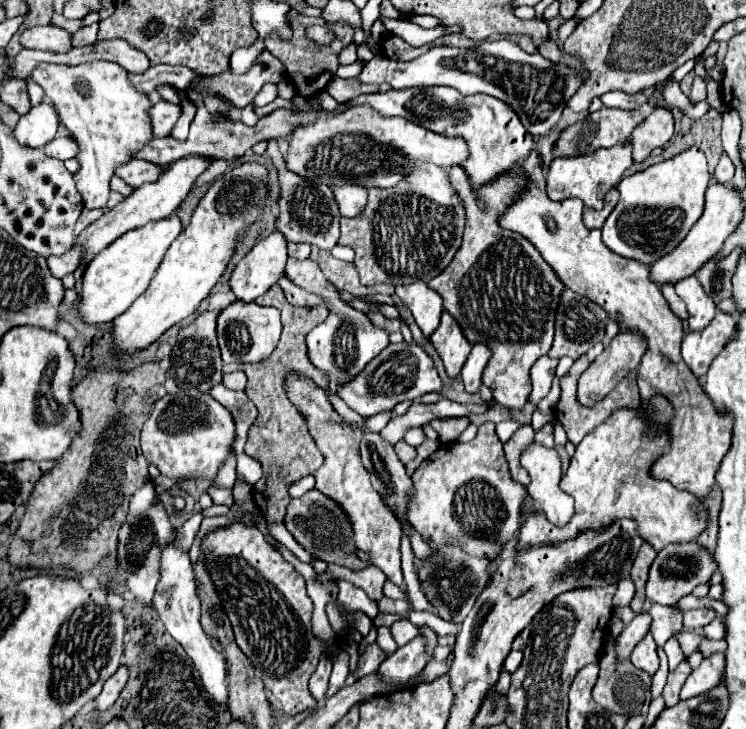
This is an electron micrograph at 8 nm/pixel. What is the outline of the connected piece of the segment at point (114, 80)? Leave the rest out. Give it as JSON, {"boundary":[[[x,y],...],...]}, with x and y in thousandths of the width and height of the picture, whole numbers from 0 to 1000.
{"boundary":[[[125,82],[125,85],[114,85],[106,91],[87,91],[87,88],[52,88],[44,99],[42,107],[60,123],[63,134],[74,143],[82,170],[92,178],[92,184],[103,192],[106,198],[106,211],[101,214],[106,222],[106,233],[98,239],[98,247],[111,269],[111,283],[114,285],[141,285],[143,274],[146,274],[146,252],[149,244],[154,241],[154,233],[170,222],[176,222],[176,217],[181,217],[181,211],[205,192],[205,176],[202,176],[202,137],[192,123],[184,123],[176,112],[173,112],[173,99],[146,82]]]}

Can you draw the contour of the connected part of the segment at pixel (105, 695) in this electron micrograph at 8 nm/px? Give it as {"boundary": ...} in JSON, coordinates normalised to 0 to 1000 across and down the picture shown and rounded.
{"boundary":[[[160,914],[160,919],[138,938],[135,952],[127,957],[127,974],[143,974],[154,966],[154,960],[160,957],[160,949],[165,947],[168,936],[170,936],[173,925],[170,925],[170,914]]]}

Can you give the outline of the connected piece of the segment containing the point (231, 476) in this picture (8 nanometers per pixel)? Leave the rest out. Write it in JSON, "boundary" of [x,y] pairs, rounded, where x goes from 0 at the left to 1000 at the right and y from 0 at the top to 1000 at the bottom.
{"boundary":[[[310,623],[310,628],[304,628],[304,634],[299,636],[299,642],[294,645],[294,653],[288,658],[288,667],[299,667],[299,669],[311,671],[316,657],[316,628],[315,623]]]}

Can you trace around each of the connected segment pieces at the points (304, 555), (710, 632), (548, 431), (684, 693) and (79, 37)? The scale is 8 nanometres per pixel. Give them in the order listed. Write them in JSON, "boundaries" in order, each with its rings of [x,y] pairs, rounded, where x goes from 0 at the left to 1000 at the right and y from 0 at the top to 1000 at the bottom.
{"boundaries":[[[[358,719],[367,738],[374,741],[386,754],[390,754],[401,768],[417,775],[420,763],[398,745],[381,719]]],[[[961,845],[953,856],[948,856],[948,859],[942,861],[942,867],[945,867],[945,872],[948,872],[950,878],[966,878],[966,875],[972,875],[972,859],[969,859],[969,850]]],[[[733,580],[717,595],[717,605],[731,610],[735,615],[743,615],[743,587],[740,580]]],[[[956,897],[953,903],[945,903],[934,919],[926,922],[926,927],[918,933],[913,944],[913,960],[924,960],[929,955],[940,955],[942,949],[950,949],[950,944],[961,944],[969,933],[972,922],[972,900]]],[[[125,32],[119,36],[109,38],[101,45],[95,47],[97,60],[99,64],[109,64],[123,60],[130,51],[131,32]]]]}

